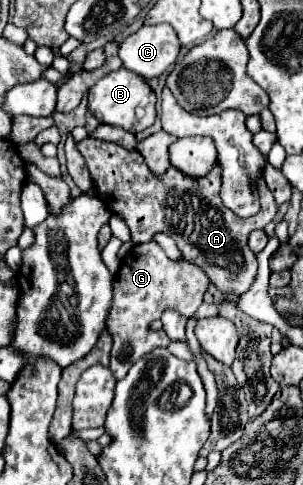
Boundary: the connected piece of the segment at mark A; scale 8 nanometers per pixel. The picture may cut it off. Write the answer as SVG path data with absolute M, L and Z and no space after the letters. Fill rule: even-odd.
M96 138L82 140L78 150L90 170L96 196L108 206L110 212L122 216L132 232L134 244L150 242L158 232L164 232L176 242L182 256L202 268L210 282L224 294L240 296L252 286L258 262L254 252L248 248L248 234L270 224L278 210L274 196L262 178L258 178L255 184L262 210L254 218L238 218L236 214L228 212L220 200L220 164L214 164L204 178L190 178L174 166L156 176L150 172L138 150L126 150L120 144L102 142Z

